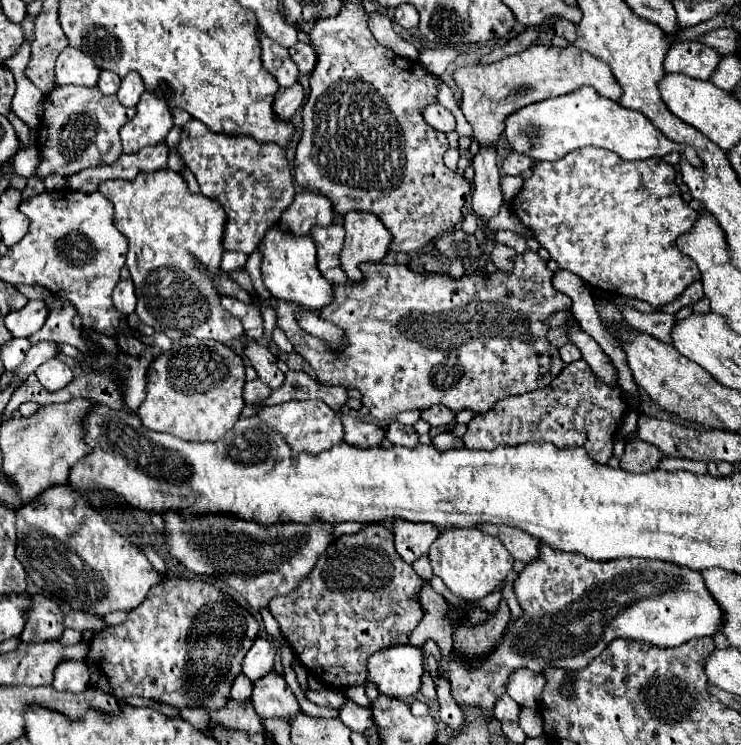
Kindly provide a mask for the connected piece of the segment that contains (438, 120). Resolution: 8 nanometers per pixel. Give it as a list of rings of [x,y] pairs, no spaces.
[[[439,102],[427,106],[423,110],[423,116],[425,116],[425,122],[429,126],[433,126],[435,130],[439,130],[439,132],[453,132],[455,130],[453,114],[447,108],[443,108]]]

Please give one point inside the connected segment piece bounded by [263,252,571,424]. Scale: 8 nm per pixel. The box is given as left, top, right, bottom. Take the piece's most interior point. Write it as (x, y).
(413, 341)

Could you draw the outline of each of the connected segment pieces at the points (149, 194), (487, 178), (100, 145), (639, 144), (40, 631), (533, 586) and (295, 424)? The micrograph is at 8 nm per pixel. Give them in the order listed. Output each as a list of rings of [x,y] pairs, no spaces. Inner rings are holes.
[[[163,168],[157,172],[139,172],[135,180],[121,180],[121,178],[105,180],[103,184],[99,184],[99,192],[113,202],[115,226],[129,240],[127,268],[135,284],[135,294],[137,294],[135,314],[139,316],[139,320],[155,328],[155,332],[167,334],[171,340],[181,336],[195,336],[195,338],[211,338],[229,344],[241,338],[243,336],[241,322],[235,316],[231,316],[231,312],[223,310],[221,296],[213,288],[213,280],[201,274],[193,262],[193,258],[199,258],[199,262],[211,268],[211,272],[219,272],[221,254],[223,254],[223,246],[221,246],[223,224],[227,220],[227,214],[221,208],[221,204],[203,194],[191,194],[183,176],[179,172],[173,172],[171,168]],[[145,250],[151,250],[153,256],[145,256],[143,254]]]
[[[481,148],[479,154],[473,158],[475,168],[475,186],[471,194],[471,208],[481,218],[481,232],[485,240],[495,240],[497,230],[491,230],[487,226],[489,218],[499,214],[499,208],[503,206],[503,190],[501,190],[501,174],[495,164],[495,150],[493,148]]]
[[[59,86],[43,104],[43,120],[37,130],[37,146],[41,150],[39,176],[69,176],[85,168],[113,164],[123,146],[119,140],[121,126],[135,116],[135,108],[119,104],[117,96],[105,96],[97,86]]]
[[[583,86],[571,94],[547,98],[515,110],[505,120],[505,136],[515,152],[533,160],[559,160],[577,148],[597,146],[619,154],[623,160],[645,160],[651,156],[665,156],[669,152],[683,152],[693,166],[701,166],[701,160],[691,146],[687,148],[671,142],[645,118],[647,116],[641,116],[641,112],[623,108],[617,102],[599,96],[595,88]]]
[[[43,594],[31,596],[31,606],[25,610],[25,628],[21,640],[55,640],[63,632],[63,612],[58,603]]]
[[[539,544],[539,560],[527,564],[519,576],[521,584],[515,584],[515,596],[521,604],[523,616],[513,620],[509,628],[503,630],[495,652],[491,652],[491,656],[483,660],[475,660],[475,664],[469,666],[465,664],[465,660],[459,660],[459,654],[455,654],[455,650],[451,650],[451,654],[447,656],[441,654],[441,678],[447,678],[451,682],[451,696],[455,698],[459,708],[481,710],[485,716],[491,716],[497,700],[507,692],[511,674],[519,668],[529,668],[533,672],[563,668],[567,672],[575,672],[597,658],[615,638],[631,638],[671,648],[693,638],[713,636],[715,632],[719,632],[723,620],[723,612],[711,598],[711,592],[707,592],[701,574],[683,566],[675,566],[671,562],[639,558],[593,562],[585,556],[555,552],[553,548],[547,548],[547,544]]]
[[[289,400],[277,406],[261,408],[257,414],[269,428],[277,430],[283,440],[287,440],[291,452],[299,456],[301,452],[319,454],[323,450],[333,448],[335,444],[343,442],[343,422],[339,420],[337,412],[333,412],[323,400]]]

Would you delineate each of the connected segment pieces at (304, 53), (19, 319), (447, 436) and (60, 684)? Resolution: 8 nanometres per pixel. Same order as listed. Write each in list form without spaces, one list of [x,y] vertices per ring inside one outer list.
[[[297,42],[293,48],[289,48],[289,56],[299,66],[301,74],[311,74],[311,70],[315,68],[315,52],[305,42]]]
[[[31,300],[25,308],[7,314],[5,316],[5,326],[13,336],[29,338],[29,336],[33,336],[35,332],[41,330],[47,316],[49,316],[47,304],[39,302],[39,300]]]
[[[445,430],[445,432],[439,432],[435,438],[433,438],[433,446],[439,450],[439,452],[445,452],[449,448],[463,448],[463,440],[459,436],[455,436],[451,430]]]
[[[63,660],[59,668],[55,668],[53,688],[59,692],[83,692],[89,682],[89,670],[83,660]]]

